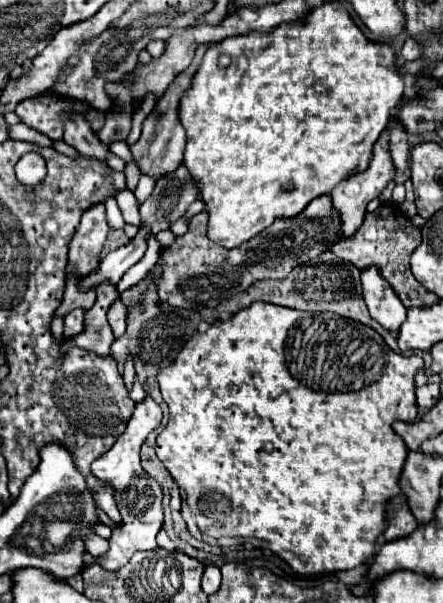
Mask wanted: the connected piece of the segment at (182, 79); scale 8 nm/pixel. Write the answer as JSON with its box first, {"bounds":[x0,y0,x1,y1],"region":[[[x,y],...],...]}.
{"bounds":[130,46,208,180],"region":[[[200,46],[196,50],[196,56],[190,64],[190,68],[186,68],[182,74],[178,74],[174,78],[174,82],[168,86],[166,94],[162,96],[162,100],[158,102],[156,106],[156,112],[152,112],[146,120],[144,120],[144,128],[142,128],[142,136],[136,144],[130,146],[130,152],[132,152],[132,160],[136,162],[136,166],[140,168],[142,174],[154,178],[154,180],[160,180],[162,176],[166,174],[172,174],[180,164],[182,164],[182,152],[184,152],[184,144],[186,144],[186,134],[184,134],[184,128],[180,126],[180,120],[176,118],[176,110],[178,110],[178,100],[180,100],[180,94],[184,90],[188,90],[190,82],[192,82],[192,76],[196,72],[196,68],[200,66],[202,62],[202,56],[206,52],[208,46]]]}

